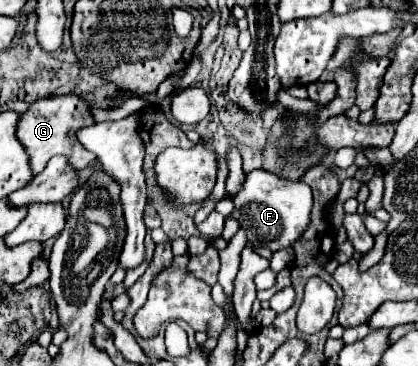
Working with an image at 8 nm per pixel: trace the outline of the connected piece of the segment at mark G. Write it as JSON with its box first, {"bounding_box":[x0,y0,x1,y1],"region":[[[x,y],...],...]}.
{"bounding_box":[16,95,96,175],"region":[[[52,95],[52,97],[36,99],[28,107],[28,111],[24,111],[20,115],[18,129],[16,129],[16,137],[26,147],[24,151],[28,151],[32,173],[34,175],[40,173],[46,167],[48,159],[54,157],[54,155],[64,155],[68,159],[70,167],[74,167],[74,169],[86,169],[88,163],[96,159],[96,155],[86,151],[76,141],[76,131],[80,127],[88,127],[92,123],[94,123],[94,117],[90,115],[88,103],[78,95]]]}

